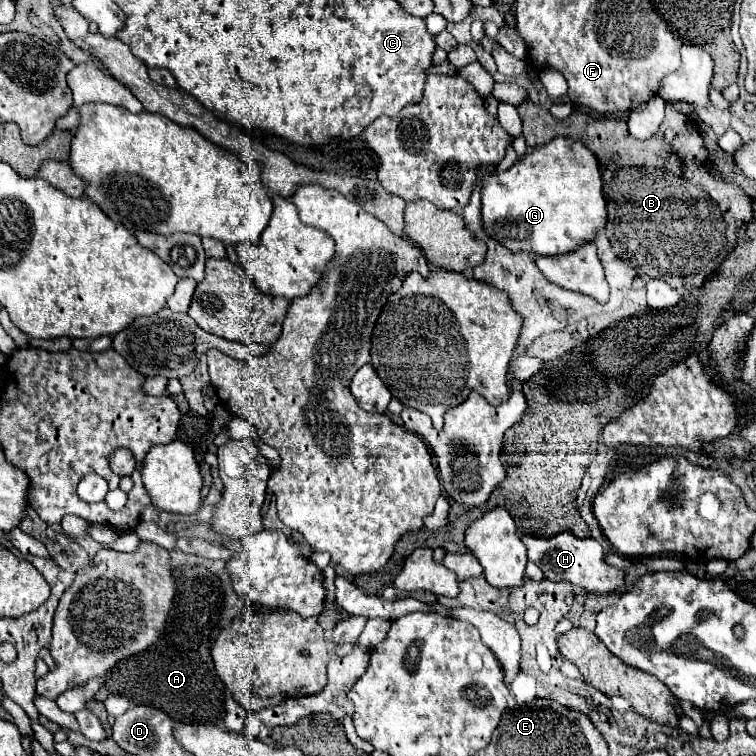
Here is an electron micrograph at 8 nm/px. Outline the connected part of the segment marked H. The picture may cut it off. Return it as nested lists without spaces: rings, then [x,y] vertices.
[[[559,532],[551,538],[537,538],[531,534],[521,534],[521,542],[527,546],[529,560],[535,562],[543,570],[545,578],[549,578],[551,582],[565,580],[595,594],[615,592],[623,586],[623,570],[613,568],[603,562],[605,552],[593,538],[581,540],[581,538],[575,538],[571,532]]]

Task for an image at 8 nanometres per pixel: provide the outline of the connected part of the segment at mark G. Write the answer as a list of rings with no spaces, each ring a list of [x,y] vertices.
[[[553,138],[551,142],[533,148],[533,152],[519,158],[509,170],[489,174],[481,188],[483,226],[489,236],[503,242],[509,250],[527,250],[537,256],[569,254],[587,242],[593,242],[597,232],[607,224],[607,200],[603,194],[603,178],[599,160],[579,140]]]

